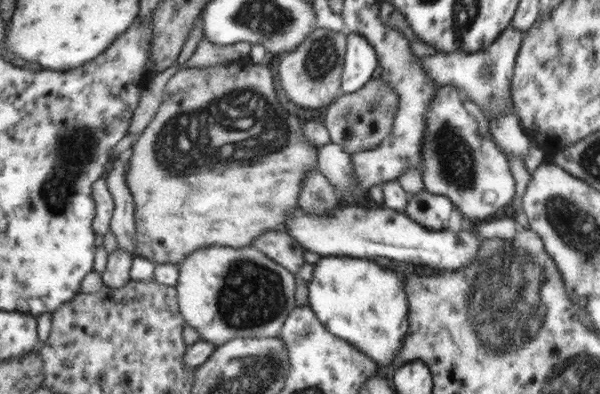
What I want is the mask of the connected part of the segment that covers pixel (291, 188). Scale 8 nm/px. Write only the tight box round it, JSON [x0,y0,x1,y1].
[126,59,317,264]

